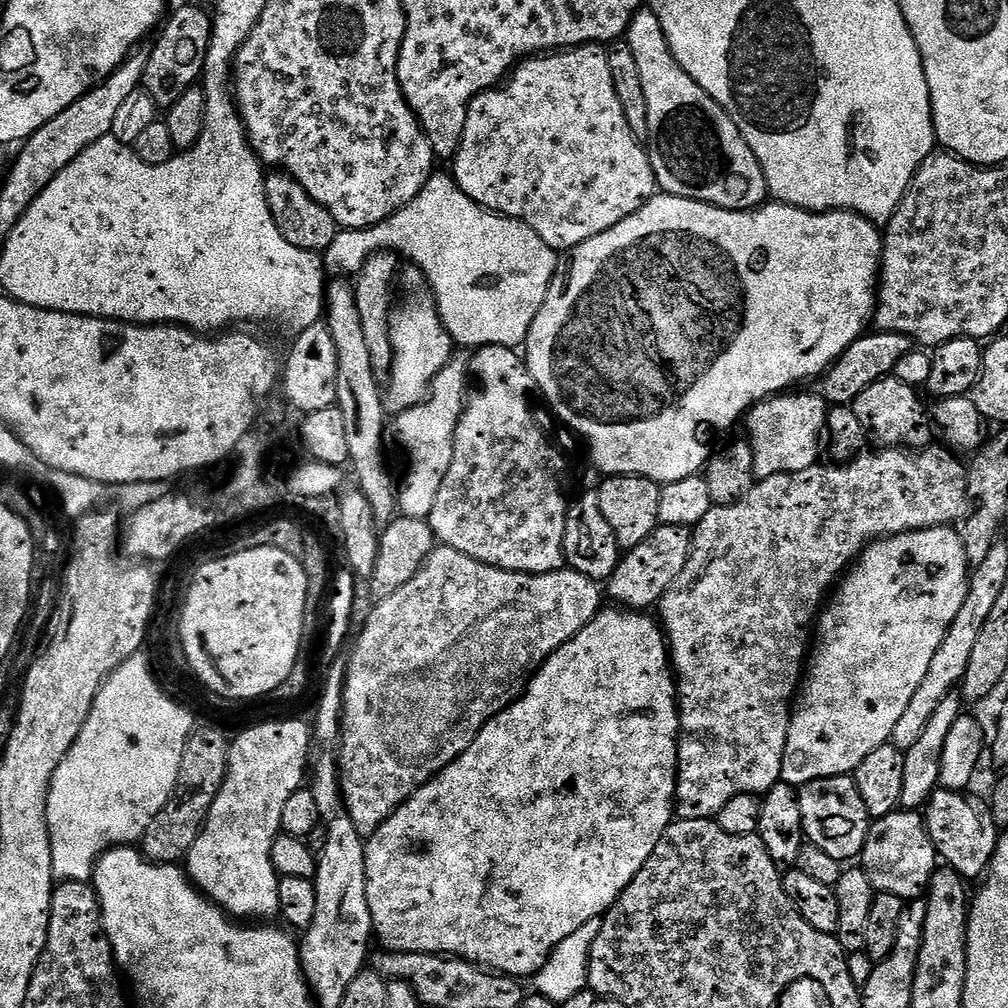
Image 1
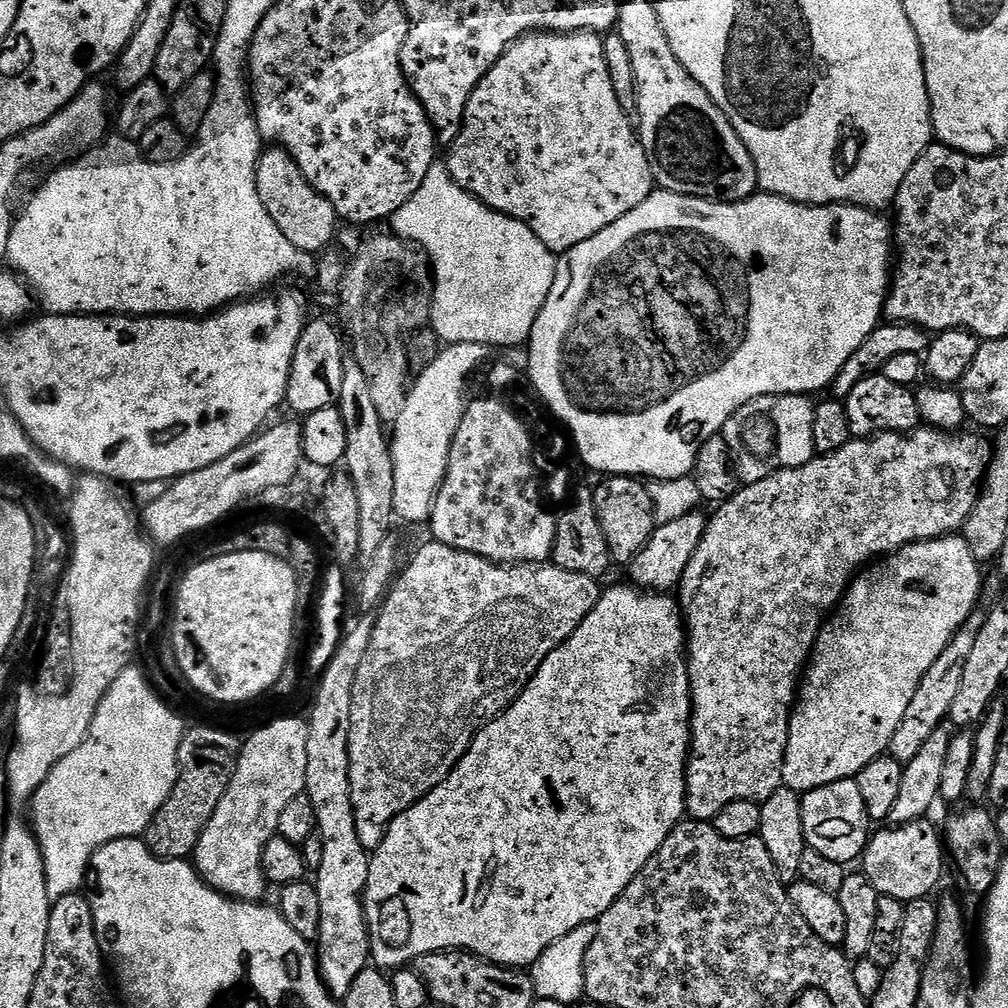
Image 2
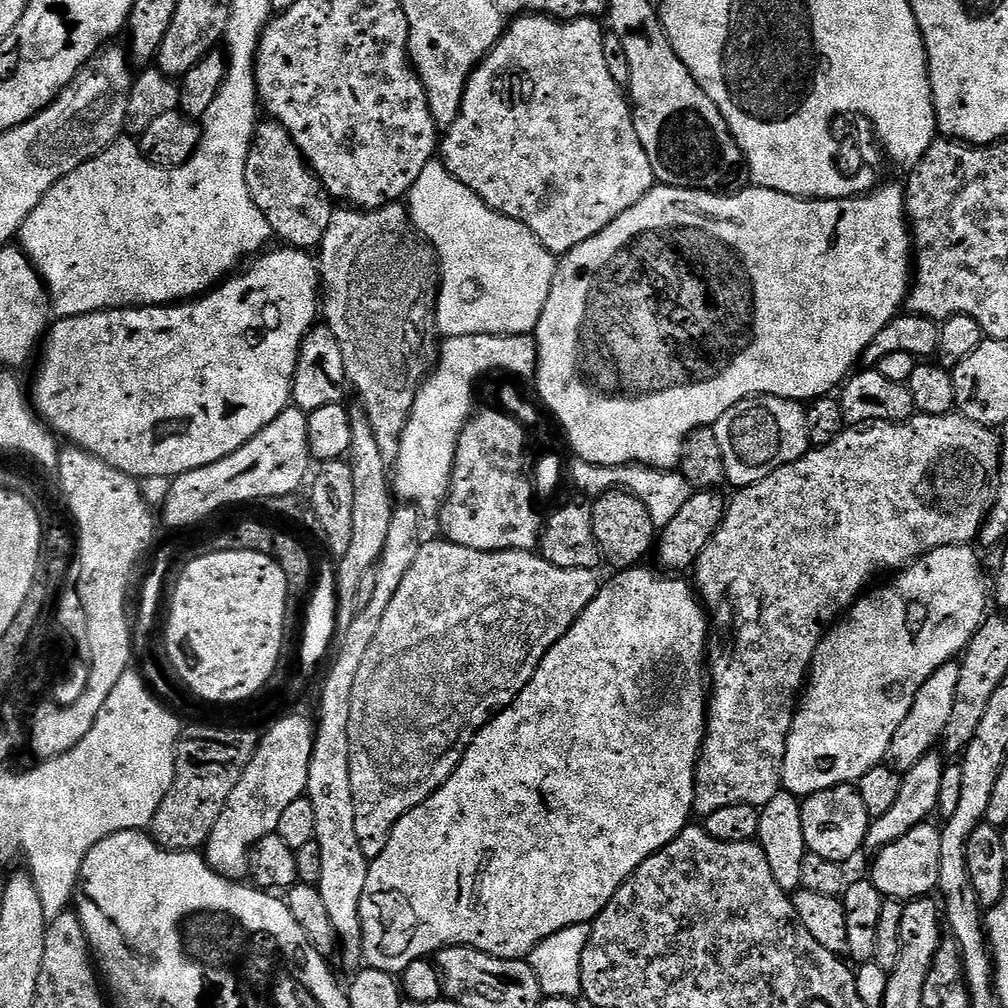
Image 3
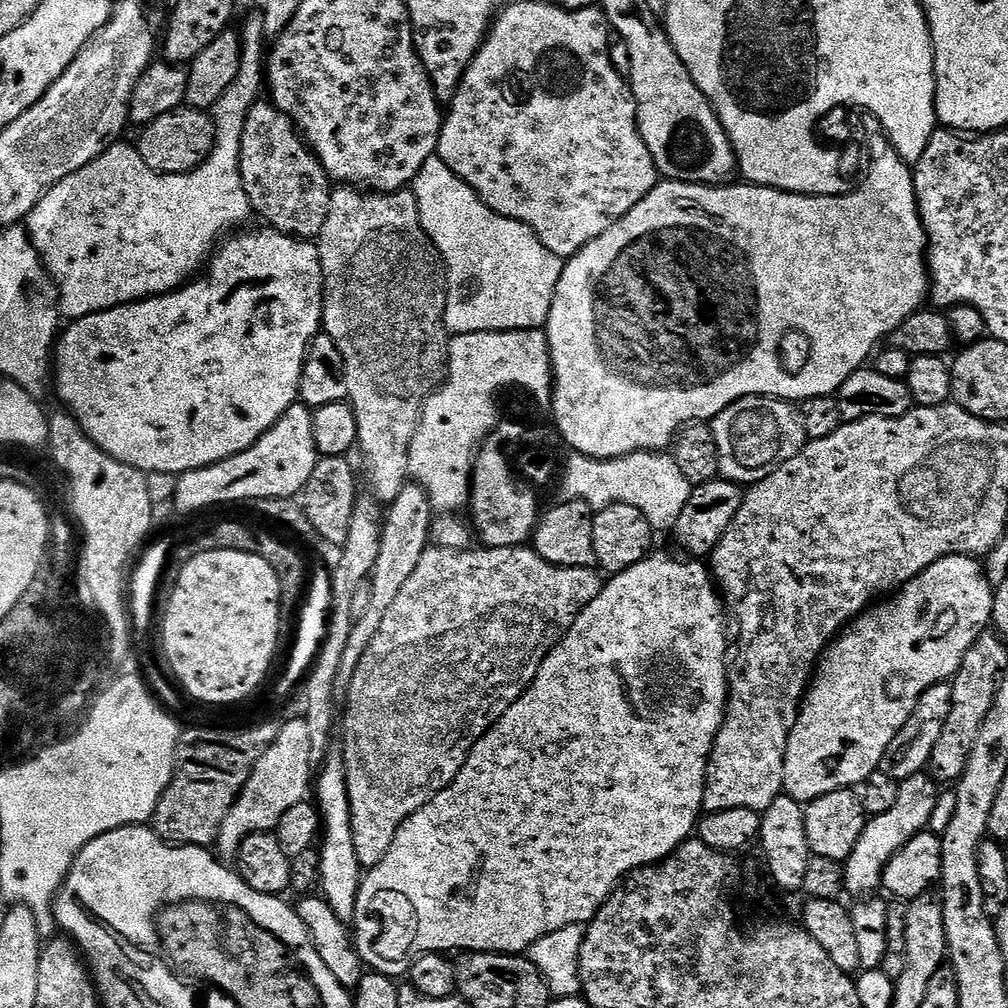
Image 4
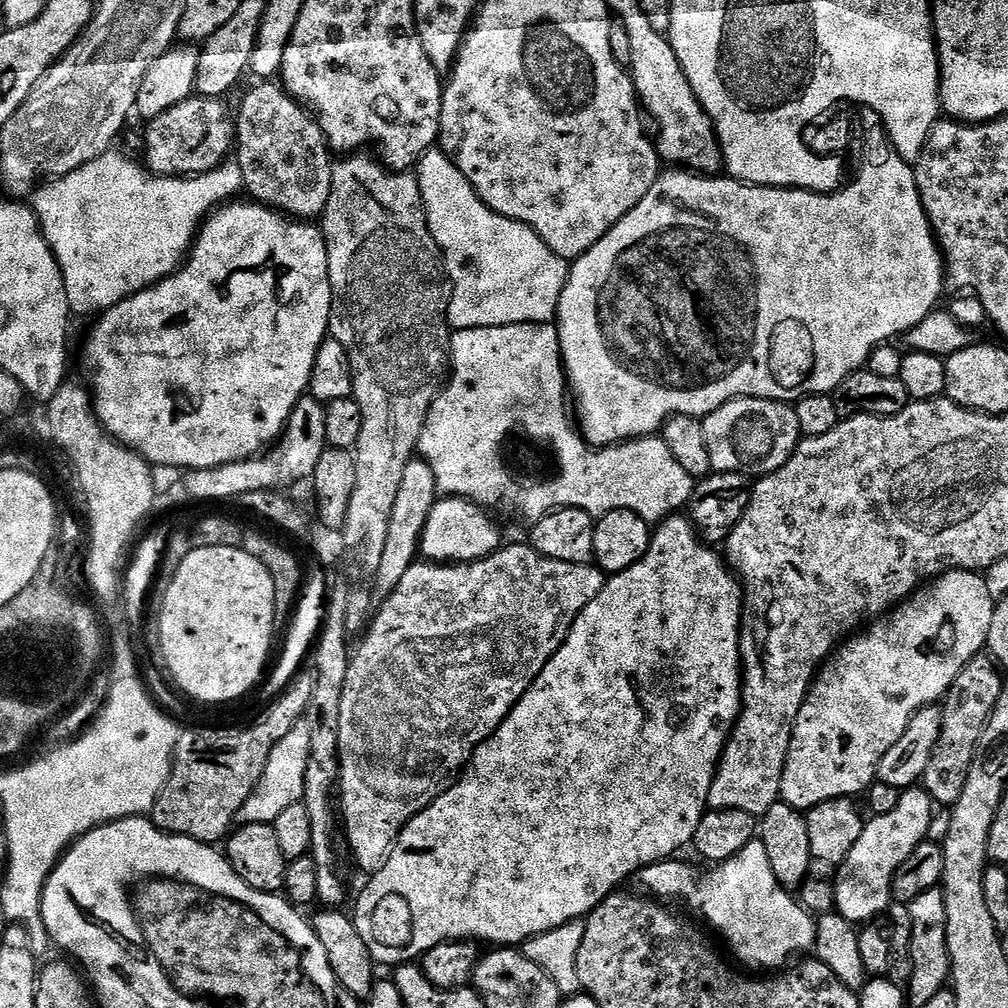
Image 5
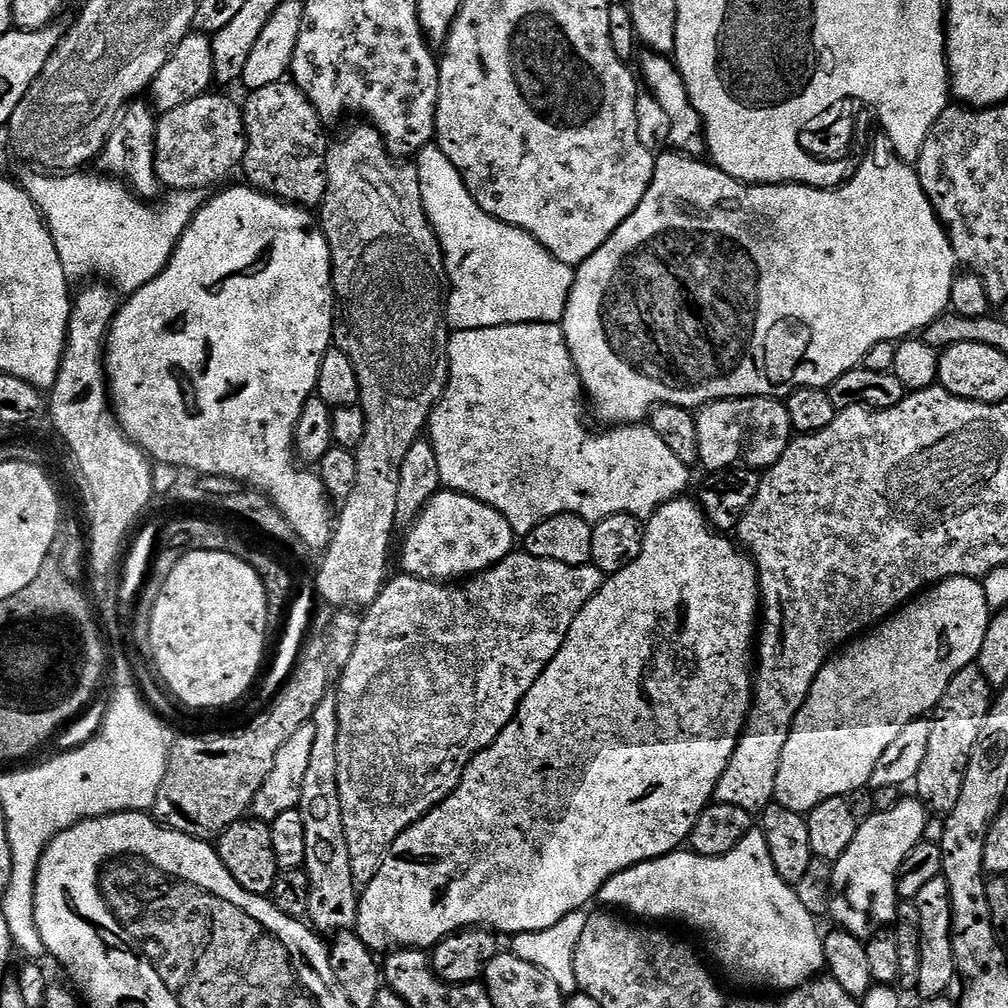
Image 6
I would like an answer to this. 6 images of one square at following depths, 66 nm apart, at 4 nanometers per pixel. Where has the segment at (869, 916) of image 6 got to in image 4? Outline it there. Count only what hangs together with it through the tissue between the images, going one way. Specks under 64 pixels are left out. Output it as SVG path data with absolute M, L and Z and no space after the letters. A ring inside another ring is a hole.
M923 771L899 781L899 785L898 798L894 801L893 808L886 810L886 814L871 817L865 823L854 850L843 861L844 891L849 897L852 895L856 896L852 898L867 898L873 895L884 883L884 871L890 858L894 858L894 854L898 854L898 850L902 850L902 846L906 846L910 838L928 828L935 803L941 793L936 781L927 771Z

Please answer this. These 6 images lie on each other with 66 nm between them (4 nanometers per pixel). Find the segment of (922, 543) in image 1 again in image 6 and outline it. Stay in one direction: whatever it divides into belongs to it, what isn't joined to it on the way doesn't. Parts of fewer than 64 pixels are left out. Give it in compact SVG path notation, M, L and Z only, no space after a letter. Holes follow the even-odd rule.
M955 576L931 585L923 594L907 601L879 626L843 645L827 660L814 682L810 694L792 723L790 738L782 746L782 762L778 762L775 803L807 814L823 800L847 797L848 792L868 788L878 758L886 754L890 742L906 730L911 720L927 717L946 694L950 678L966 666L975 664L982 650L982 638L990 619L986 590L979 579Z

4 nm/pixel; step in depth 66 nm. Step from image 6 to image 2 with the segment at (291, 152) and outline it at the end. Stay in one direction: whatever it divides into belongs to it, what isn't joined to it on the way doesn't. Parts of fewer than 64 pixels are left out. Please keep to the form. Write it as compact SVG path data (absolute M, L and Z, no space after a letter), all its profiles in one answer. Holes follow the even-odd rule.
M279 146L261 151L256 167L256 181L262 206L266 206L266 214L274 218L274 226L278 226L282 234L286 234L293 246L313 254L323 253L333 247L332 239L336 236L336 224L338 225L334 206L330 206L326 197L318 194L318 190L314 190L314 186L306 182L306 174L302 174L298 162L294 162L289 152Z

